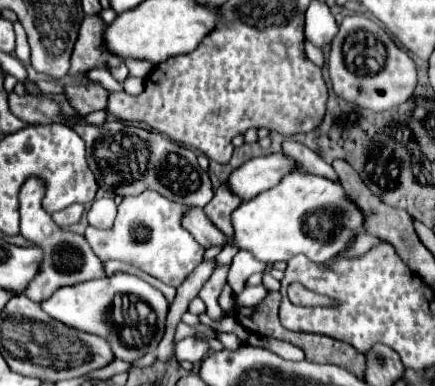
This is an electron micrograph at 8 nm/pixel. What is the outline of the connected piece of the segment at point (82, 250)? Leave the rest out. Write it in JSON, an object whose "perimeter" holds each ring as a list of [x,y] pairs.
{"perimeter":[[[29,177],[25,181],[25,185],[19,191],[19,213],[21,213],[21,235],[31,243],[41,247],[43,253],[53,253],[49,257],[43,259],[39,273],[33,277],[33,281],[27,285],[25,295],[31,301],[43,301],[43,297],[49,297],[55,289],[65,287],[65,285],[73,285],[73,283],[83,283],[89,279],[103,279],[107,277],[103,261],[99,261],[99,257],[93,253],[93,249],[89,247],[87,239],[79,233],[73,231],[65,231],[59,225],[55,225],[55,221],[51,219],[51,215],[45,213],[41,201],[45,197],[45,185],[39,177]]]}

